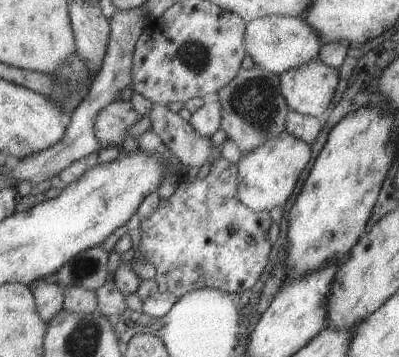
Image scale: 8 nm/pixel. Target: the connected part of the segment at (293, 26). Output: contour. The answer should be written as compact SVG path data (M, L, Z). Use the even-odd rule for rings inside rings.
M264 16L246 23L244 30L244 51L251 57L254 65L263 67L267 72L281 74L290 68L317 57L322 40L301 16Z

